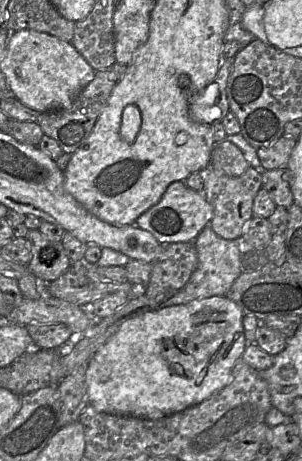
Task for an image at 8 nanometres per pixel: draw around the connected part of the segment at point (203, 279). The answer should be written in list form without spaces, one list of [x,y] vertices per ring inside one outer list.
[[[206,226],[193,241],[198,253],[198,266],[192,273],[186,285],[173,297],[161,303],[161,309],[187,304],[193,300],[212,296],[225,296],[233,282],[242,271],[242,258],[245,252],[245,242],[242,237],[227,240],[218,236],[210,226]]]

